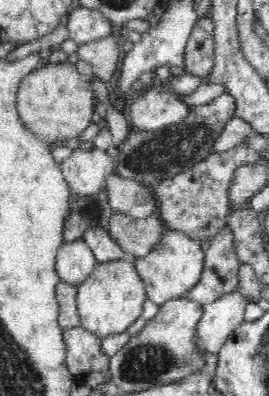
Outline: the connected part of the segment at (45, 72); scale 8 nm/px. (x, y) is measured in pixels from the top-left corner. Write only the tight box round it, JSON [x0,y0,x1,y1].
[16,62,94,144]

